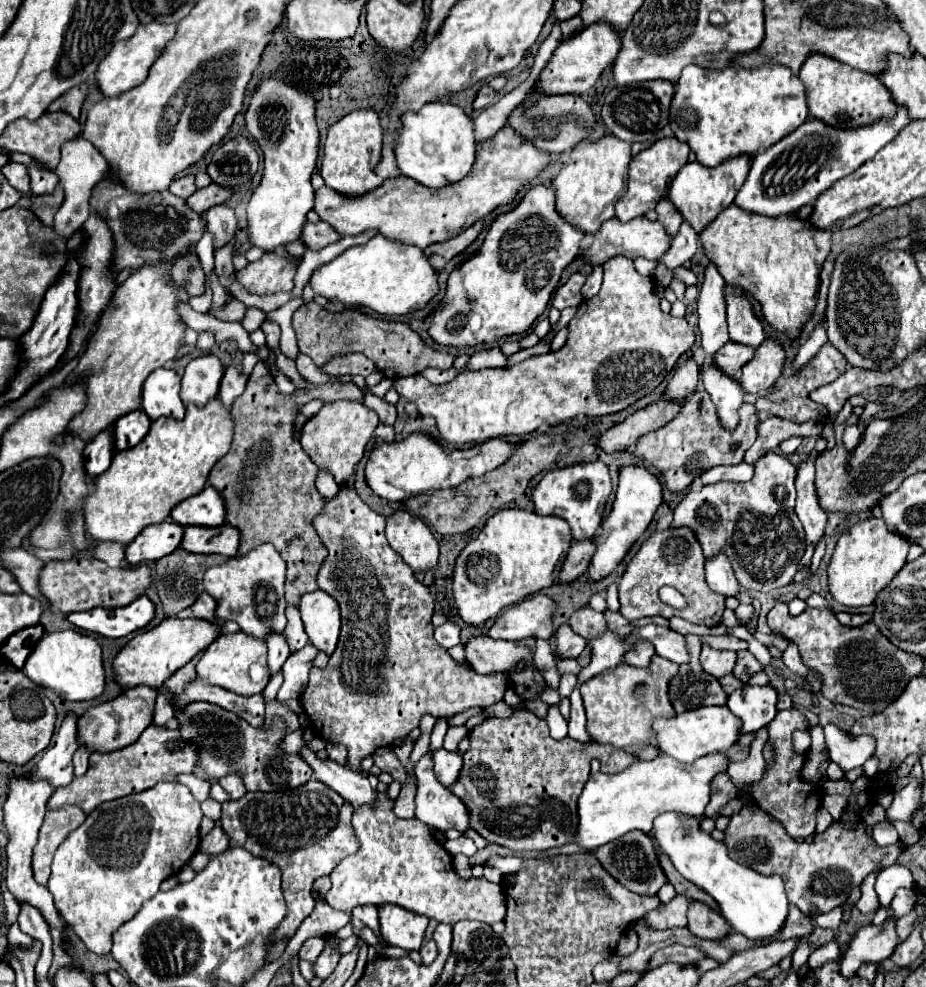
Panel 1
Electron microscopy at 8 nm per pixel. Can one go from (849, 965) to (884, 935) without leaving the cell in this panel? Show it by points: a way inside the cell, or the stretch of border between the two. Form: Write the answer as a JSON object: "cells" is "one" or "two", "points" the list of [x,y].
{"cells":"one","points":[[866,947]]}

